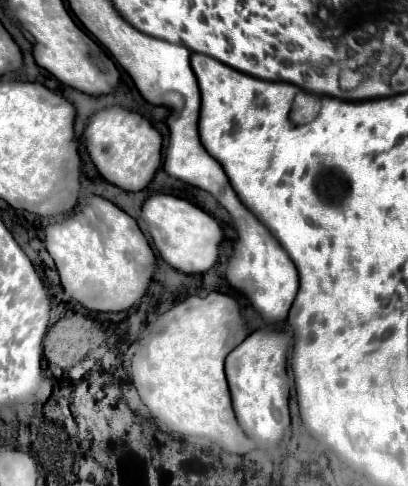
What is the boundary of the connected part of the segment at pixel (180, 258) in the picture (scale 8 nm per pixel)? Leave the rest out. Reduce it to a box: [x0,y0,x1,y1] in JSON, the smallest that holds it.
[140,193,224,275]

